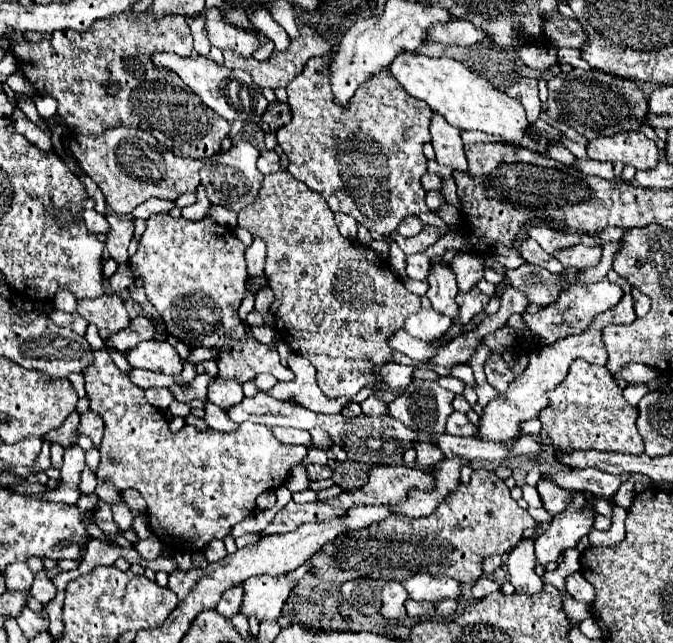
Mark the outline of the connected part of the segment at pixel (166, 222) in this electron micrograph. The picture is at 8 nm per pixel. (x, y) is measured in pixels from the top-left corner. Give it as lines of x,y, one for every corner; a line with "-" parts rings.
156,213
146,219
146,231
142,235
136,255
130,259
130,267
134,273
142,277
146,297
164,319
170,335
194,347
220,349
218,355
220,379
236,379
238,383
244,383
260,373
270,373
278,381
292,381
294,373
290,371
290,367
284,367
280,363
278,353
262,343
256,343
254,339
248,339
248,327
238,319
238,305
244,299
248,277
244,249
246,247
230,233
230,229
218,225
210,217
204,217
202,221
186,221
182,217
172,219
168,213

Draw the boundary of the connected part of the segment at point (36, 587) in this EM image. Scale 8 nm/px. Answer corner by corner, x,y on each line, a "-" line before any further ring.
42,569
35,574
34,585
30,589
31,596
35,597
41,603
48,603
50,599
56,596
57,589
54,587
50,577
47,575
47,570

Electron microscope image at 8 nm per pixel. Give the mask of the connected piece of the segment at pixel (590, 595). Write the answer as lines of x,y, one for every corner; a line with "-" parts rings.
572,573
566,577
566,589
576,601
592,603
594,599
594,587
580,573

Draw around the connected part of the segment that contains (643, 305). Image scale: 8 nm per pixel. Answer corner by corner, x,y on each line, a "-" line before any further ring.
632,289
634,293
634,311
636,311
636,315
638,317
644,317
648,311
650,311
650,297
646,297
646,295
642,295
638,289

